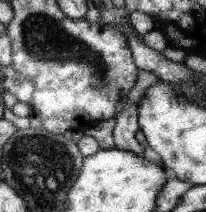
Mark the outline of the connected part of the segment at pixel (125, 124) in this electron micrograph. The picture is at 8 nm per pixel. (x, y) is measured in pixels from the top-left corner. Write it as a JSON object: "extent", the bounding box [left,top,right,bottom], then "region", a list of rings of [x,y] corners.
{"extent":[113,104,144,155],"region":[[[128,104],[115,117],[113,131],[115,147],[121,150],[130,150],[135,154],[144,155],[144,146],[137,140],[138,126],[138,105]]]}

